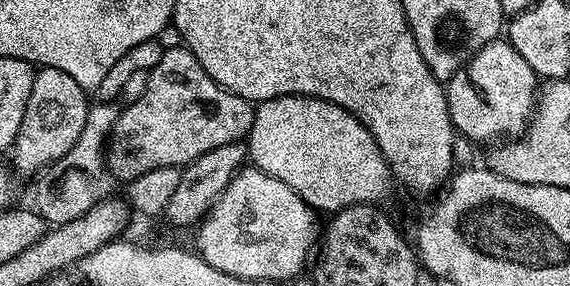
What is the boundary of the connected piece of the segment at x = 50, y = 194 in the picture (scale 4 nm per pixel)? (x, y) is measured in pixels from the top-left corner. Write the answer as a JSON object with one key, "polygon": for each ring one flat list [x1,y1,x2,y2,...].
{"polygon":[[138,70,132,73,113,101,92,103,87,109,85,127,72,150,42,173,35,192,35,208,48,225,56,226,75,220,114,193,115,179,106,169,105,143,126,105,145,92,149,72]]}

